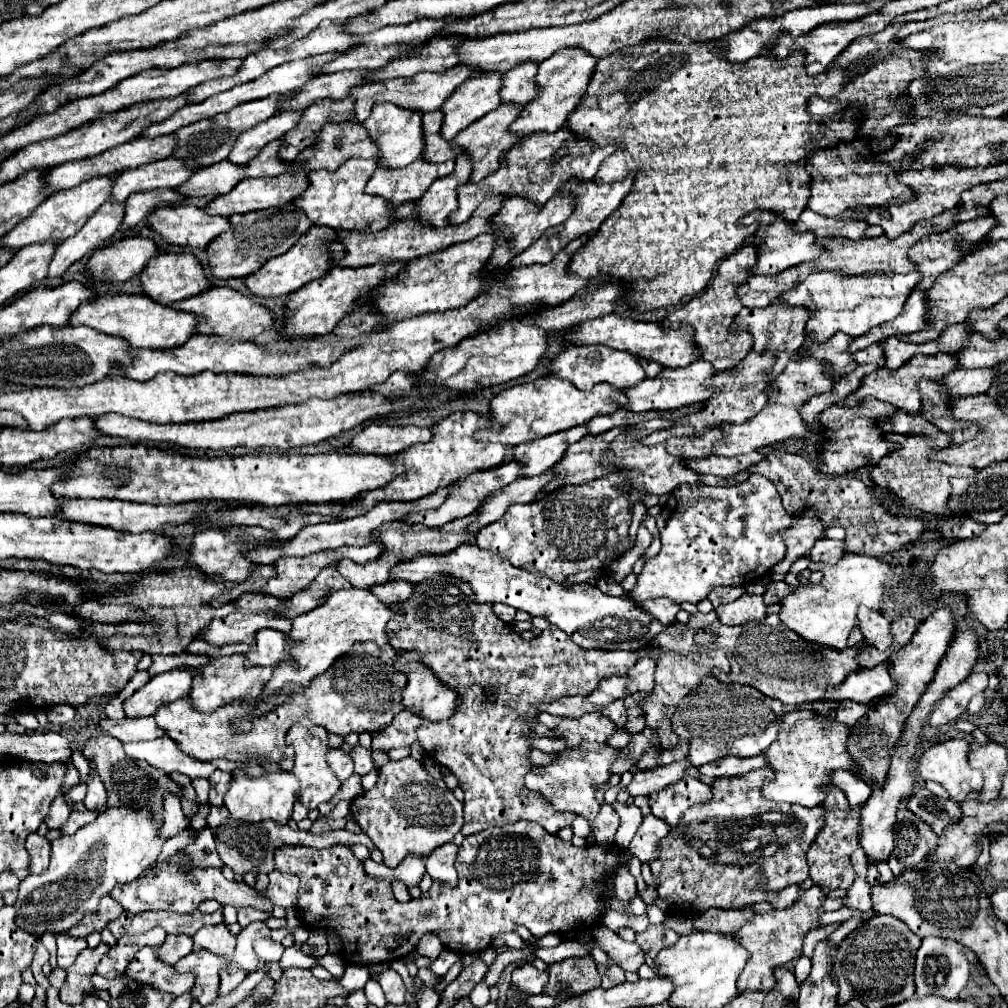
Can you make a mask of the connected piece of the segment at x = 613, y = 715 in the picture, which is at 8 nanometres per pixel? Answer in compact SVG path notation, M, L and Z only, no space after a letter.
M620 700L608 704L608 706L602 708L600 712L602 712L604 716L608 716L618 728L624 728L624 724L626 724L626 708L624 708L624 704L622 704Z

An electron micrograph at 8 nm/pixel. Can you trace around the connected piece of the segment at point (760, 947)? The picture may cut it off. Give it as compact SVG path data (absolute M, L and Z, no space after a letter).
M812 886L810 890L802 892L798 902L792 908L786 910L774 910L768 914L754 916L752 922L744 924L738 932L736 938L742 942L742 946L750 952L750 960L746 962L740 978L738 978L738 988L740 990L772 990L776 980L772 976L774 968L790 964L792 960L802 956L802 944L804 938L810 930L820 928L820 906L824 904L826 894L820 890L820 886Z

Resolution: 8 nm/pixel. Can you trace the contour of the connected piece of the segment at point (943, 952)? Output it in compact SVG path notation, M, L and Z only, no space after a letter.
M936 936L922 938L922 946L916 954L916 996L944 996L948 1000L958 998L970 978L970 962L966 960L964 948L956 940L944 940Z

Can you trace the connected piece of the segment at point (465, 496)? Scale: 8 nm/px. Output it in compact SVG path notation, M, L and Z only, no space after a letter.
M512 460L512 462L502 464L502 466L496 466L496 468L492 468L492 470L474 472L472 476L456 482L452 494L446 498L446 502L444 502L440 508L428 510L428 512L422 512L422 514L416 514L416 516L408 516L408 518L404 518L404 522L420 522L420 524L424 524L424 526L444 526L446 522L454 520L454 518L464 518L464 516L476 512L492 492L496 492L496 490L512 484L514 480L518 480L518 478L520 478L520 468L524 468L524 464Z

